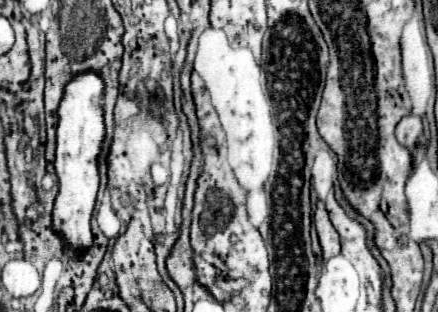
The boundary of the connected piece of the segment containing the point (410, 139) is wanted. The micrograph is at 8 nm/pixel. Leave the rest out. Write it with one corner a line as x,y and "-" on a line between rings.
414,114
404,116
396,126
398,142
406,144
408,148
412,148
418,142
420,132
422,132
422,120
420,120
420,116
414,116

